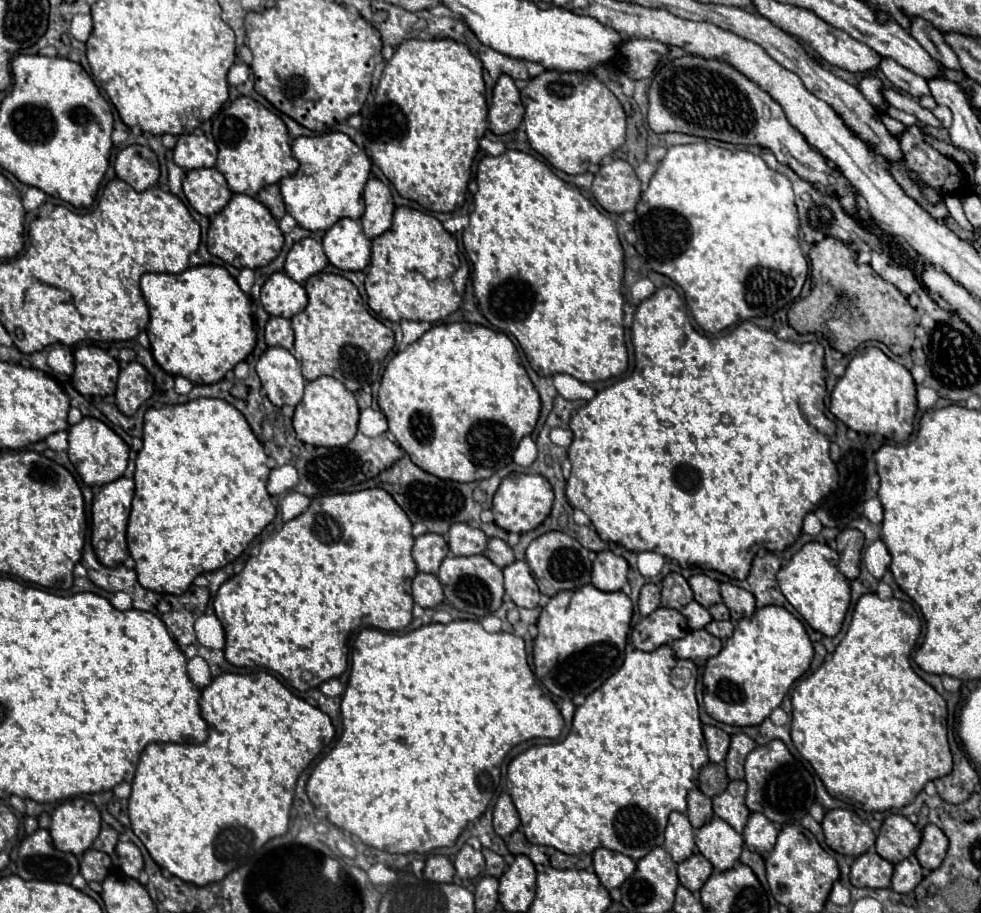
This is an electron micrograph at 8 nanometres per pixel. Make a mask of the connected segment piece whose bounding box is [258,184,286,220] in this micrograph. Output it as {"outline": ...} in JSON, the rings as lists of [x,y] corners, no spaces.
{"outline":[[[276,184],[262,188],[262,190],[258,192],[258,200],[260,200],[262,204],[266,204],[266,208],[270,208],[270,212],[274,214],[276,220],[280,220],[280,218],[286,214],[286,210],[284,210],[284,200],[282,200],[280,188],[278,188]]]}

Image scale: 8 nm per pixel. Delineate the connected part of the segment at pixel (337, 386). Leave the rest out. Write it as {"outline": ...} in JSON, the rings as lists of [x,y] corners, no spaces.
{"outline":[[[320,376],[306,384],[304,398],[296,406],[294,412],[294,430],[298,440],[312,446],[346,446],[358,430],[360,409],[352,392],[344,388],[344,384],[332,376]]]}

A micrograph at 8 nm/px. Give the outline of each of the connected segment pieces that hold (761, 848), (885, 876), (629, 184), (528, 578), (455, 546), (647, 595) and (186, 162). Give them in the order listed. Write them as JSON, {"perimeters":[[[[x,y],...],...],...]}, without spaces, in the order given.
{"perimeters":[[[[752,812],[742,836],[744,836],[748,850],[766,854],[774,848],[778,832],[776,832],[776,826],[766,816],[762,816],[760,812]]],[[[876,852],[860,854],[850,870],[850,882],[856,888],[888,888],[894,866]]],[[[614,160],[598,170],[592,184],[592,194],[598,204],[614,214],[634,210],[640,200],[640,180],[626,160]]],[[[512,562],[504,568],[504,590],[522,608],[536,608],[540,590],[526,562]]],[[[452,524],[448,530],[448,546],[454,556],[472,556],[486,550],[488,538],[480,528],[468,524]]],[[[648,582],[642,586],[642,592],[640,592],[640,614],[648,616],[656,608],[660,608],[660,586]]],[[[180,134],[174,146],[174,162],[180,168],[196,170],[216,164],[218,148],[204,134]]]]}

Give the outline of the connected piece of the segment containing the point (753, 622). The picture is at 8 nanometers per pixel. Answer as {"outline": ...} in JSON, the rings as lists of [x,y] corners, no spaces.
{"outline":[[[764,606],[756,610],[750,618],[740,618],[734,634],[724,642],[724,648],[720,650],[718,656],[708,658],[704,666],[704,676],[702,682],[706,686],[704,692],[704,706],[706,712],[724,724],[734,724],[734,726],[756,726],[762,724],[764,718],[770,716],[774,708],[778,708],[794,684],[810,666],[814,656],[814,646],[802,626],[802,622],[792,616],[786,608],[782,606]]]}

